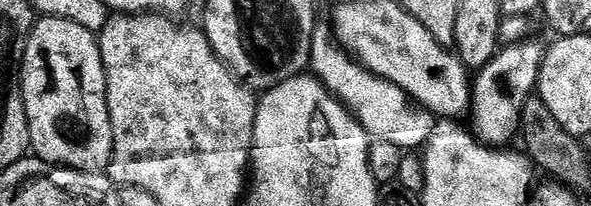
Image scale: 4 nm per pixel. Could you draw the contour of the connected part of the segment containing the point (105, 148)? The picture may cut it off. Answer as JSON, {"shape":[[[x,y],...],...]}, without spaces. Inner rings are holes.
{"shape":[[[42,16],[31,32],[33,34],[25,45],[25,58],[21,61],[21,101],[25,104],[32,152],[41,160],[64,165],[66,169],[80,169],[83,173],[108,170],[109,162],[113,160],[115,117],[109,114],[109,97],[105,94],[109,85],[105,82],[105,61],[97,46],[98,38],[79,23],[52,16]]]}

